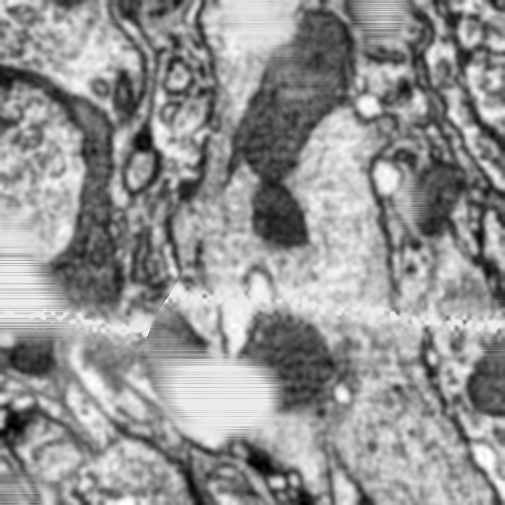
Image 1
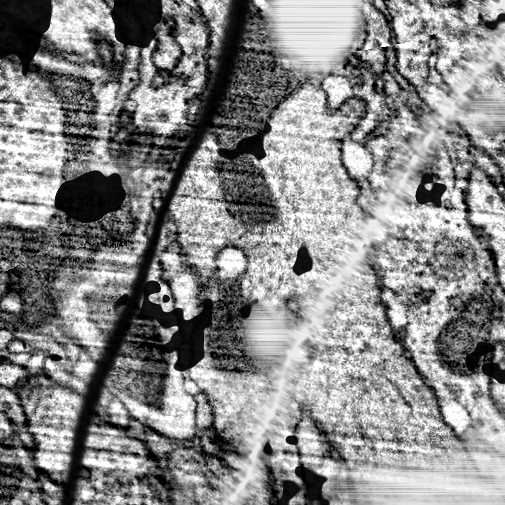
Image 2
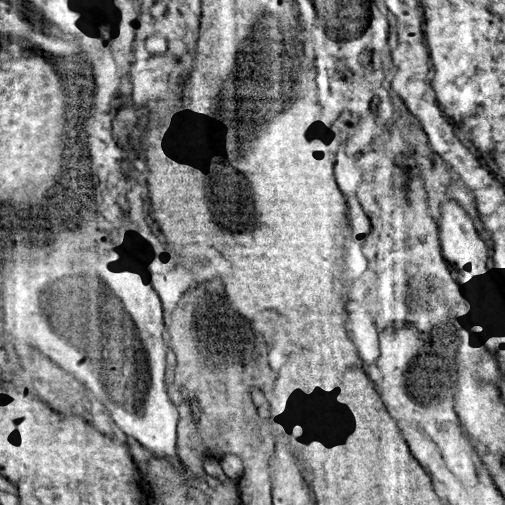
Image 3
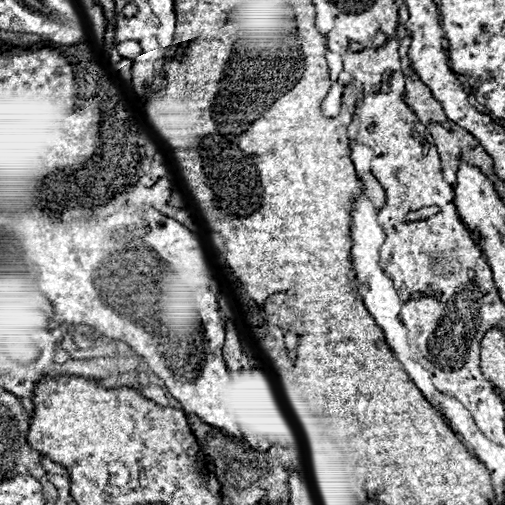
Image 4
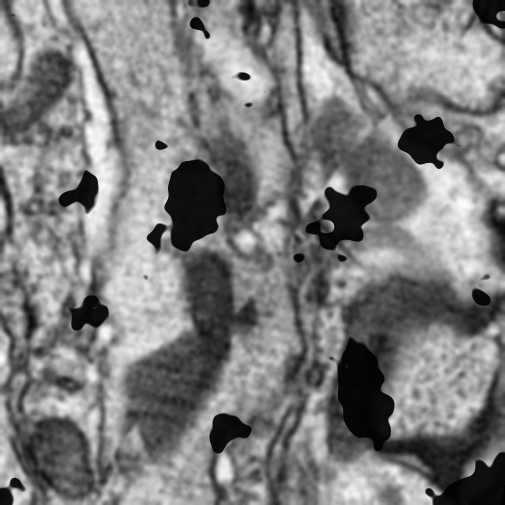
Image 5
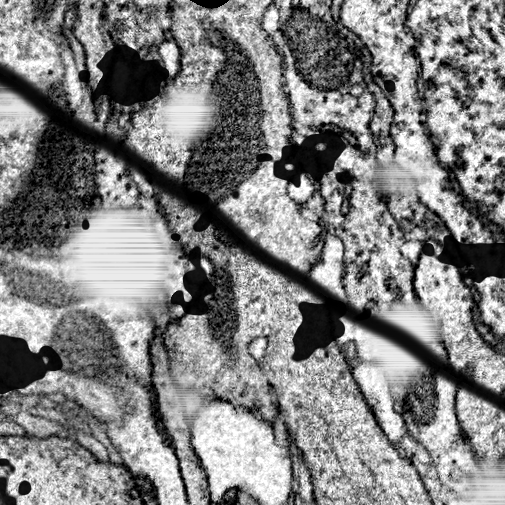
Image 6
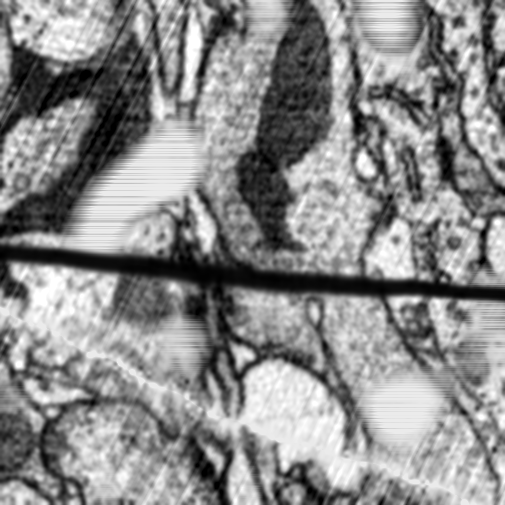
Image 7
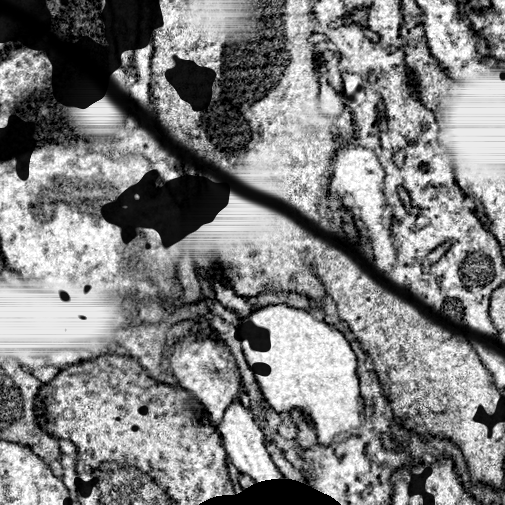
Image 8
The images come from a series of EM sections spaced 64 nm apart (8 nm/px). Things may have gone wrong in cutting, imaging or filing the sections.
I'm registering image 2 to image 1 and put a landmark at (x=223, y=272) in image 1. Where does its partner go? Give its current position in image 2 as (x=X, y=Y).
(x=199, y=254)

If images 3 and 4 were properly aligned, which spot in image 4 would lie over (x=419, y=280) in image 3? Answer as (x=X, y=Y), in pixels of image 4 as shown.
(x=440, y=249)

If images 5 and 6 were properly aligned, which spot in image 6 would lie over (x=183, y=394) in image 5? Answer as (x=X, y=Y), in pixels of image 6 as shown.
(x=225, y=125)

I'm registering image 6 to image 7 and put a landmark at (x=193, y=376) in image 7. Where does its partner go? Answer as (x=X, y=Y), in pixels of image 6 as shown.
(x=137, y=412)

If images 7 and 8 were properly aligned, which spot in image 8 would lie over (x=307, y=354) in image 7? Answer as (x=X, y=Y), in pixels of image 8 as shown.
(x=308, y=306)

